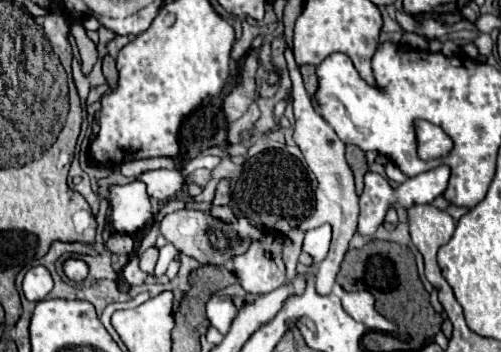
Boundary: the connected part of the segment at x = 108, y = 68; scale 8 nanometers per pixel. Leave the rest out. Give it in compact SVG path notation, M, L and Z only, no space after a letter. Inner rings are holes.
M109 54L103 58L103 74L105 74L109 88L115 90L117 88L117 68L115 68L115 58L111 58Z

